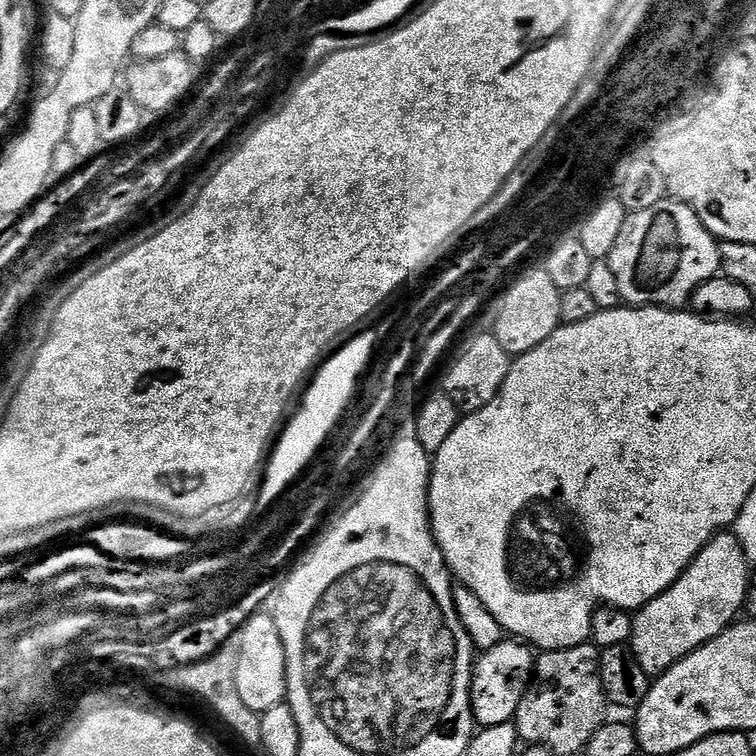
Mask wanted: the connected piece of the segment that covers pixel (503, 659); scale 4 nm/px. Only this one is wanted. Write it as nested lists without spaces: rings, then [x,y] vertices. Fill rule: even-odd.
[[[506,638],[498,646],[475,657],[472,666],[470,702],[473,721],[480,728],[502,726],[515,721],[518,706],[532,682],[533,667],[533,649],[515,638]]]

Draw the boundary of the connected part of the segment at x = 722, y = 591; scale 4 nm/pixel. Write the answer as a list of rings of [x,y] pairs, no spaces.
[[[721,531],[666,591],[635,613],[630,647],[648,677],[669,672],[682,658],[722,634],[741,615],[750,591],[748,571],[750,565],[740,539],[731,531]]]

